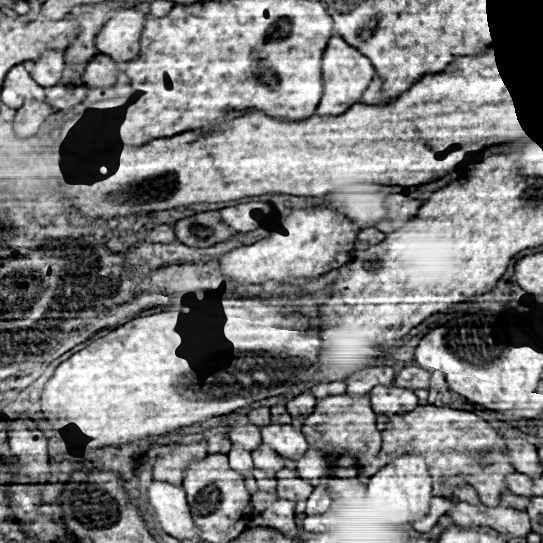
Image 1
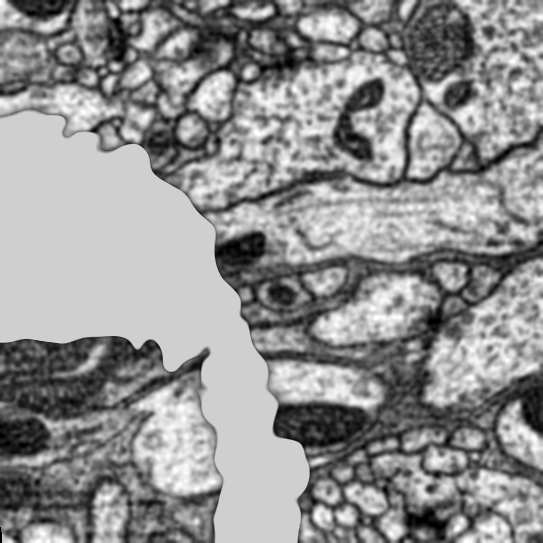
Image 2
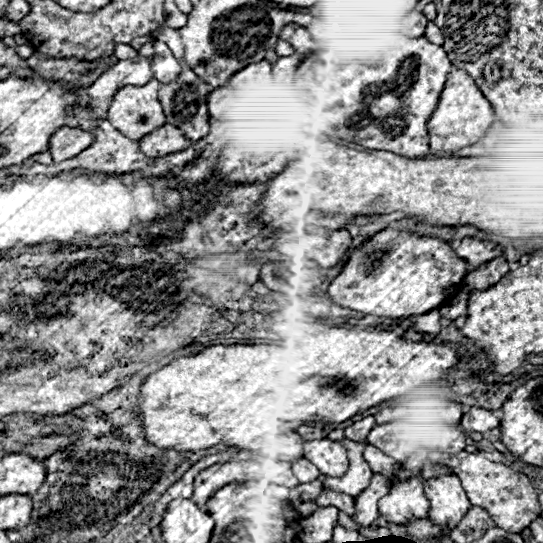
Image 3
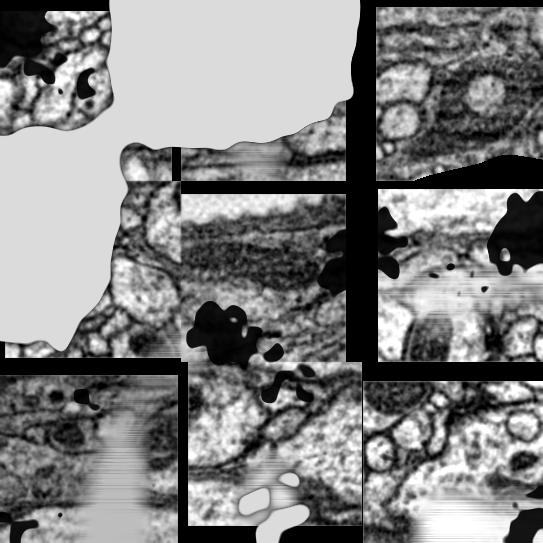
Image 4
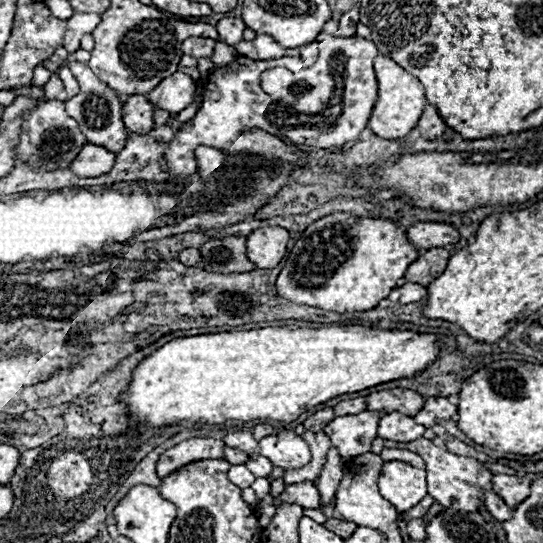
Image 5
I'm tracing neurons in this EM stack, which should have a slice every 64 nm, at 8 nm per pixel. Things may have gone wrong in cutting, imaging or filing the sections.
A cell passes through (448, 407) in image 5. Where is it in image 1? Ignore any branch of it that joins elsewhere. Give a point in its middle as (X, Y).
(413, 378)

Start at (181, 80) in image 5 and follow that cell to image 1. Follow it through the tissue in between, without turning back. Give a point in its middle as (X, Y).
(118, 39)

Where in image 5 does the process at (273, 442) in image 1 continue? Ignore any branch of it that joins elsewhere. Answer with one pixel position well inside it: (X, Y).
(285, 449)

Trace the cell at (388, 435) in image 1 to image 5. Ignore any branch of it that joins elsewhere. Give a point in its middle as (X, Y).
(457, 482)

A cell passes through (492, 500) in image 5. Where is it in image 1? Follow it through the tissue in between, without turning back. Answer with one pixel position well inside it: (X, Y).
(520, 484)

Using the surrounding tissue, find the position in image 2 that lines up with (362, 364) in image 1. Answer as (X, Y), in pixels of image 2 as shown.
(416, 423)

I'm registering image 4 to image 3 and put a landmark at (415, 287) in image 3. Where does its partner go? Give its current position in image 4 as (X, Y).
(214, 438)

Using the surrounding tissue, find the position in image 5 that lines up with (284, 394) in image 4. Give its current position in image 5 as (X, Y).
(428, 234)

